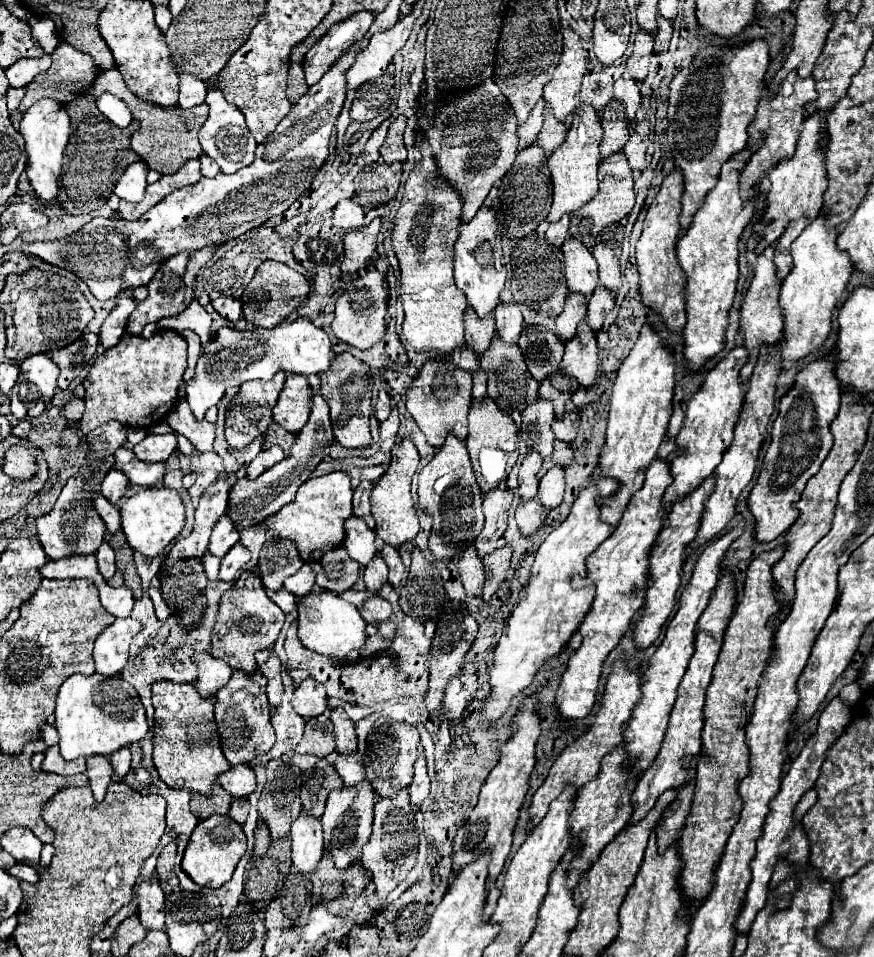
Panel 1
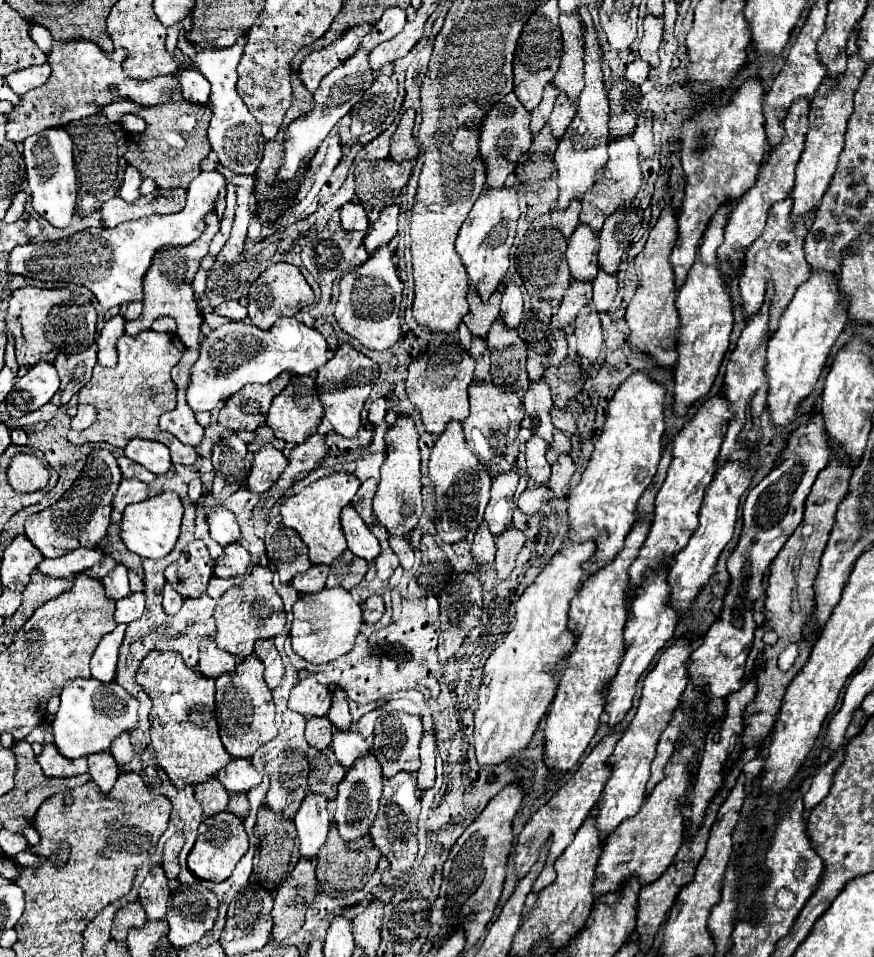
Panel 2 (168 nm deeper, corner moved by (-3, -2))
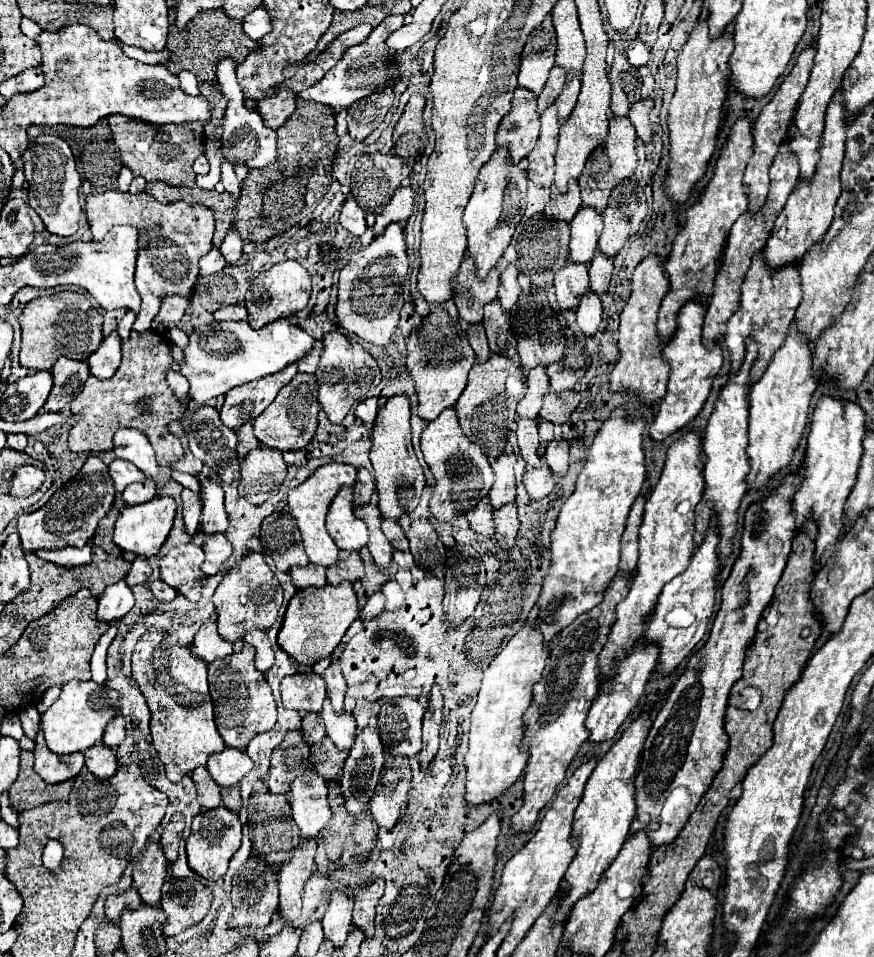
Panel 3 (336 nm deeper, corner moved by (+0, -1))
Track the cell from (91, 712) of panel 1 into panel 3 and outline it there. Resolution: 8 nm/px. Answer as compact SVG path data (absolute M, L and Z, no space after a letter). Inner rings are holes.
M68 681L58 699L40 715L40 729L46 737L48 749L52 753L64 755L74 751L86 751L90 745L102 741L104 727L118 713L118 693L106 685L98 685L94 681Z

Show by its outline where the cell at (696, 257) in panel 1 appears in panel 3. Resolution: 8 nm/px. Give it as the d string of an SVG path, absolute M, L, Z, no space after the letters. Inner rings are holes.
M696 301L686 303L678 313L678 331L674 333L672 341L668 341L662 347L664 359L670 365L670 379L668 379L668 393L662 399L658 407L658 415L650 427L650 437L654 441L664 441L666 437L674 435L682 427L694 421L694 417L700 413L702 405L706 403L712 381L722 365L722 349L718 345L712 345L710 349L702 343L702 323L704 323L704 307Z

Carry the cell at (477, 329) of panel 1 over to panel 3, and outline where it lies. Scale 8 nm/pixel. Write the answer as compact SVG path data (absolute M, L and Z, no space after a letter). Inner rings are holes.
M464 259L456 279L452 281L452 289L454 289L454 303L458 307L458 313L464 321L468 323L480 323L482 321L482 309L486 303L490 303L492 299L496 299L496 291L498 291L498 267L494 267L488 277L484 281L480 281L480 277L476 277L476 267L472 263L472 259Z

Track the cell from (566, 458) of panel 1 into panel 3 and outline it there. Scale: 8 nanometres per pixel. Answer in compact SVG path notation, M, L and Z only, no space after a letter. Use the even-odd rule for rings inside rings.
M538 419L538 433L540 433L540 447L538 447L538 453L542 455L548 441L554 437L554 425L550 421L544 421L544 419Z

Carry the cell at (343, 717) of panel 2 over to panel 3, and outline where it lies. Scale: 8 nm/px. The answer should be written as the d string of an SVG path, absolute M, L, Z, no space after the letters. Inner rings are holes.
M330 663L330 667L324 671L322 679L326 681L328 699L340 711L342 709L342 701L344 701L344 693L346 693L346 679L340 673L340 665L338 663Z

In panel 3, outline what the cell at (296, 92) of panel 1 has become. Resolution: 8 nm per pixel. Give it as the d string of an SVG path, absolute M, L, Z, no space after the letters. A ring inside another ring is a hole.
M296 101L294 115L278 129L278 159L264 169L250 169L248 177L242 183L242 191L238 199L230 193L204 191L200 187L168 187L162 181L146 183L146 193L152 195L160 203L186 201L200 203L214 211L216 215L216 235L214 247L220 247L228 231L234 227L242 243L260 243L268 241L276 235L286 233L302 219L306 219L316 207L320 197L320 157L316 149L316 133L336 127L336 111L330 105L322 105L316 101Z

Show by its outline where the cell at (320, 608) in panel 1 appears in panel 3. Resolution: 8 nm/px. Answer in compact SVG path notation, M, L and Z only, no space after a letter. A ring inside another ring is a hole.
M342 581L336 587L334 585L324 585L320 589L304 587L298 589L288 603L282 627L278 631L278 645L298 663L314 665L332 655L332 651L336 649L336 645L342 641L344 633L356 619L358 619L356 593L348 581Z

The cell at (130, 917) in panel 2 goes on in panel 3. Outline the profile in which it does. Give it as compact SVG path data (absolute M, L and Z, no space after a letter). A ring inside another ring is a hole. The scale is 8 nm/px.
M134 887L112 893L112 895L106 897L106 917L108 917L108 921L118 923L120 913L124 909L136 909L140 903L142 903L142 899L140 899L140 895L136 893Z

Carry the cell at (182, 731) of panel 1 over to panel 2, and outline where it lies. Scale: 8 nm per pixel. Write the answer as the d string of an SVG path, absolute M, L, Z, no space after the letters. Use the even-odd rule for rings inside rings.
M153 650L143 658L141 668L137 670L137 684L141 684L149 698L153 698L153 708L149 712L151 742L157 762L167 772L173 786L185 788L189 784L203 784L233 760L219 738L215 680L203 678L203 674L187 668L177 652Z

